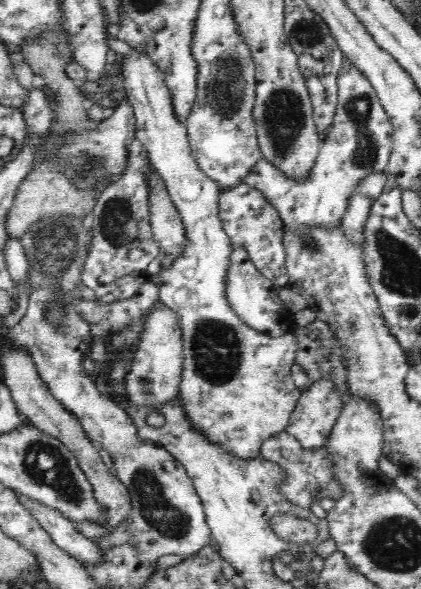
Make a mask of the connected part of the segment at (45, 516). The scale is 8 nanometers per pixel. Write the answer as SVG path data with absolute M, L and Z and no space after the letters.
M21 494L17 495L21 504L49 532L57 547L66 551L73 559L83 563L96 565L99 561L103 561L103 552L95 540L83 536L79 530L75 529L76 524L63 516L59 510L53 510L53 508L33 499L25 498Z

